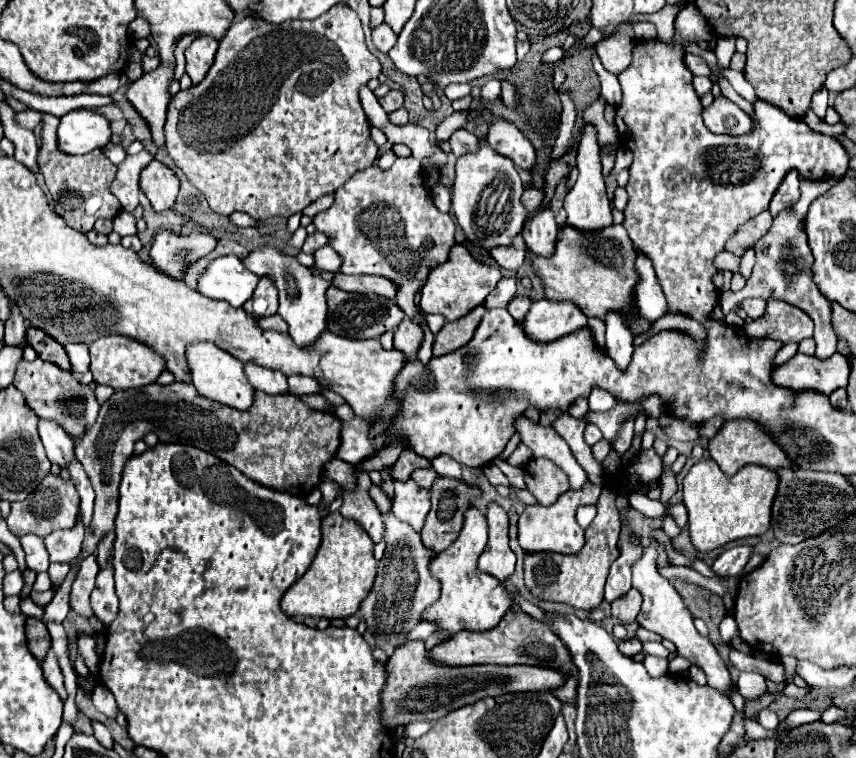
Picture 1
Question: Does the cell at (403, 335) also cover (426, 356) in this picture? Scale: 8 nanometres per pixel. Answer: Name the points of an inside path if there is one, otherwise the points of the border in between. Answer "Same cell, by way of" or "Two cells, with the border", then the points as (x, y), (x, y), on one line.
Two cells, with the border (414, 321), (417, 324), (420, 324), (424, 330), (424, 340), (422, 340), (422, 345), (418, 350), (416, 358)

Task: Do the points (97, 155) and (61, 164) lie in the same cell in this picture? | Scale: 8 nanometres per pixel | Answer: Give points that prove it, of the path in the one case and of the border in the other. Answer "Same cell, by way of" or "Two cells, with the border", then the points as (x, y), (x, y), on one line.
Same cell, by way of (73, 160)

